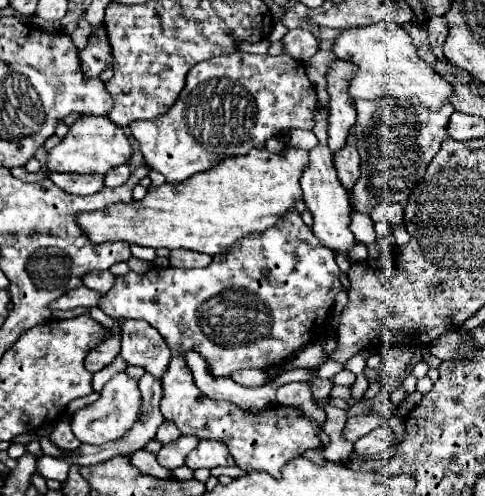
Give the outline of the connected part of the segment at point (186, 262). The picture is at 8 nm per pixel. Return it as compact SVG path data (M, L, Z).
M174 249L170 253L170 265L172 267L206 267L212 261L206 253L196 253L190 249Z

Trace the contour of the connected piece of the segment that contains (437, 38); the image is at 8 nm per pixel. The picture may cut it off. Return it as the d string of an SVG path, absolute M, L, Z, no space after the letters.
M430 17L428 19L428 35L430 35L430 45L436 53L436 57L440 57L440 61L446 61L446 59L442 59L444 57L442 47L444 47L446 35L448 35L448 21L444 17Z

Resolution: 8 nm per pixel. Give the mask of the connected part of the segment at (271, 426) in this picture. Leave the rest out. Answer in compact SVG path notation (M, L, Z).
M180 355L170 361L168 373L162 377L162 389L164 397L160 403L160 411L166 421L172 421L182 435L222 441L230 449L236 465L246 471L280 473L280 469L294 457L304 455L308 449L316 449L318 445L322 445L318 437L322 427L298 407L278 403L276 407L262 409L260 413L250 413L234 403L212 401L204 397L204 393L196 389L192 373L186 369Z

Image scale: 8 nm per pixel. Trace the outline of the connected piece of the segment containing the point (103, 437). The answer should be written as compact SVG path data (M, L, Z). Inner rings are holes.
M118 373L114 379L110 379L102 391L100 399L72 415L72 431L82 443L90 445L102 445L108 441L120 439L126 431L132 429L132 425L140 417L140 407L142 407L142 395L138 391L138 385L134 379L130 379L126 373Z

